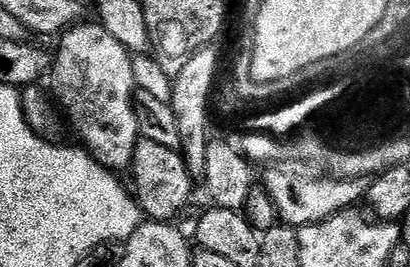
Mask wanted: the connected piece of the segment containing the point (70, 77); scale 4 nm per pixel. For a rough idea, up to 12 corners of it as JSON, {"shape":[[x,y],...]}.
{"shape":[[72,26],[51,98],[84,153],[128,171],[139,141],[133,58]]}

